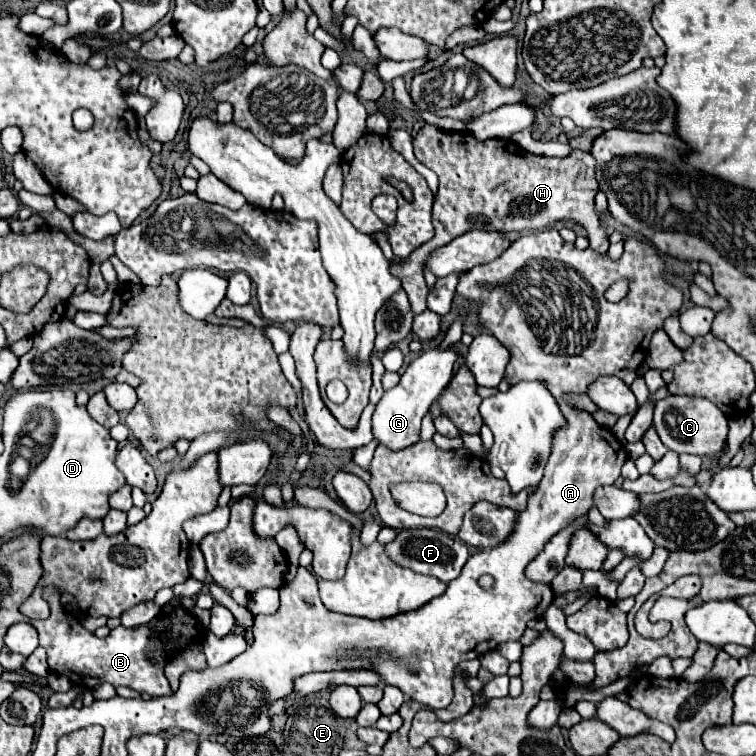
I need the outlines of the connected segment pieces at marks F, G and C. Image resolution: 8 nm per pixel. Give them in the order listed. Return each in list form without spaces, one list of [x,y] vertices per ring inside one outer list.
[[[409,528],[409,530],[401,530],[397,534],[397,538],[385,546],[387,554],[401,566],[409,566],[411,570],[419,572],[419,574],[429,574],[439,578],[441,582],[451,582],[455,580],[467,558],[469,558],[469,550],[467,546],[457,538],[457,536],[449,536],[441,530],[429,530],[429,528]]]
[[[433,346],[425,352],[421,352],[403,372],[401,382],[387,390],[383,398],[379,400],[377,410],[373,412],[373,438],[377,438],[381,444],[389,446],[391,450],[401,450],[411,444],[419,442],[421,434],[421,418],[431,408],[433,400],[441,396],[441,392],[447,388],[451,376],[453,376],[453,364],[459,356],[457,346]]]
[[[667,396],[655,404],[653,426],[661,438],[661,442],[679,454],[697,454],[697,456],[715,456],[725,448],[727,438],[727,418],[725,414],[707,398],[693,396]]]

